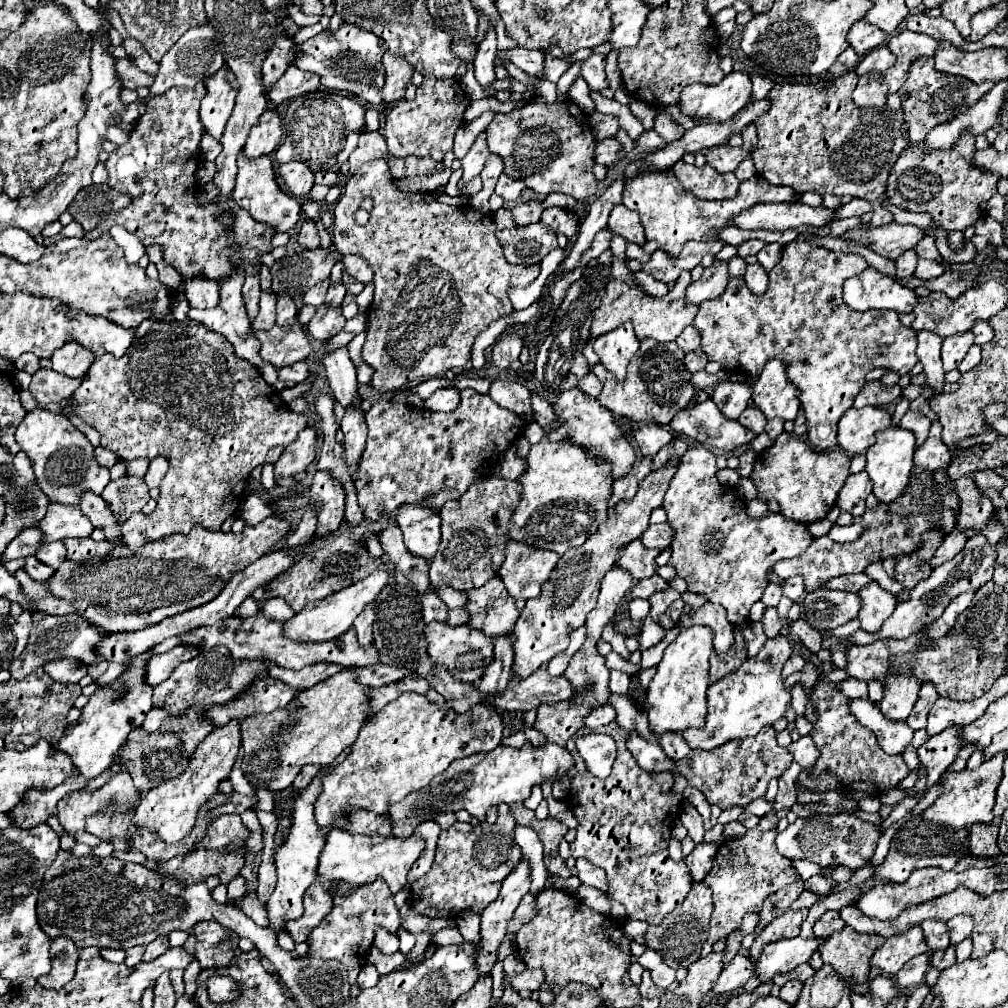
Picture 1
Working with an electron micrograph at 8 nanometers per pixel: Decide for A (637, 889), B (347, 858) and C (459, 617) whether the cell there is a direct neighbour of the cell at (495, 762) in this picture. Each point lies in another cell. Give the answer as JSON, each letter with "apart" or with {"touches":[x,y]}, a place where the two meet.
{"A":{"touches":[571,757]},"B":{"touches":[402,837]},"C":"apart"}

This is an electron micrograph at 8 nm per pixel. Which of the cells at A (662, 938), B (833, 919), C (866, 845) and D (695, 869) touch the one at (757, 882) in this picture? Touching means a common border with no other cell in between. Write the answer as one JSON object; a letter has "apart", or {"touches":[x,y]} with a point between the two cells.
{"A":{"touches":[713,908]},"B":"apart","C":{"touches":[779,851]},"D":{"touches":[712,863]}}

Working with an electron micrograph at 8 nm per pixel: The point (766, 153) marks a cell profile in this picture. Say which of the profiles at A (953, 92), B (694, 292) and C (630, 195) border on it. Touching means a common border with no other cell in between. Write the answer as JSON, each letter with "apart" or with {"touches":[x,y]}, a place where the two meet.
{"A":{"touches":[906,124]},"B":"apart","C":{"touches":[779,184]}}

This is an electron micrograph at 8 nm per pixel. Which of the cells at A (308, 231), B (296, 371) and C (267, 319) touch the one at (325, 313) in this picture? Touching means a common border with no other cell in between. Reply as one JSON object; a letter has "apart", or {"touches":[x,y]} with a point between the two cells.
{"A":"apart","B":"apart","C":"apart"}

